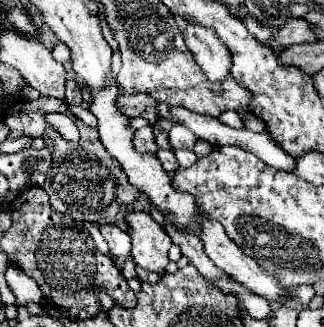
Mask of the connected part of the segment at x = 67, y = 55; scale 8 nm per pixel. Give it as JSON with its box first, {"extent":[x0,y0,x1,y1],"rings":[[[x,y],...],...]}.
{"extent":[52,43,72,63],"rings":[[[56,43],[54,49],[52,49],[52,57],[58,61],[58,63],[66,63],[66,61],[72,61],[72,51],[64,45],[64,43]]]}

